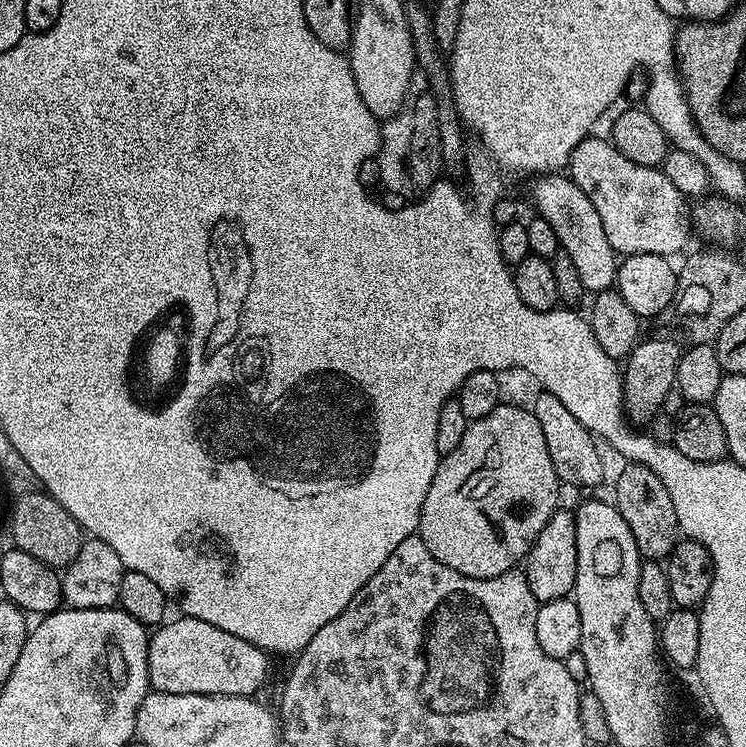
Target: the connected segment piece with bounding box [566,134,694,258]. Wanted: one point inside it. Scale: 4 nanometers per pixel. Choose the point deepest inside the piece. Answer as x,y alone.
643,212

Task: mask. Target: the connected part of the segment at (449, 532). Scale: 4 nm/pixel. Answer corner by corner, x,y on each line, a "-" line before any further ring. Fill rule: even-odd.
500,403
494,410
490,410
490,414
486,414
486,418
471,421
466,434
462,434
462,442
458,442
458,446
455,450
450,450
450,454
441,456
440,465
430,482
430,490
426,490
426,498
422,502
418,529
420,541
424,543
426,550
430,550
430,554
434,554
434,558
438,558
438,562
442,562
442,566
450,566
450,570
458,570
458,574
466,574
470,578
501,576
513,571
519,565
516,563
519,560
521,563
527,557
538,534
542,534
542,526
546,526
546,522
550,522
552,515
561,507
560,488
562,489
562,484
554,470
554,462
550,462
550,450
546,450
546,437
542,435
542,426
538,426
535,411
527,407

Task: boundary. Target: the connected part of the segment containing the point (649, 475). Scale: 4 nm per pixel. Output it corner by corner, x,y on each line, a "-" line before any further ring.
631,462
623,466
616,476
616,509
626,518
626,526
630,526
630,534
634,534
641,557
663,561
672,555
682,536
678,514
674,514
674,498
670,498
670,490
666,490
662,478
658,478
650,466

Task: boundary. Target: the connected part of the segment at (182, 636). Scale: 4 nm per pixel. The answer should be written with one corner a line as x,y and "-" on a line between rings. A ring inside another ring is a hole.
181,615
180,620
169,619
167,622
159,625
148,637
148,683
157,692
166,694
206,694
207,696
250,696
255,697
256,691
268,680
268,658
269,653
235,634
226,634
226,630
218,630
218,626
210,626
210,622
202,622
193,616

